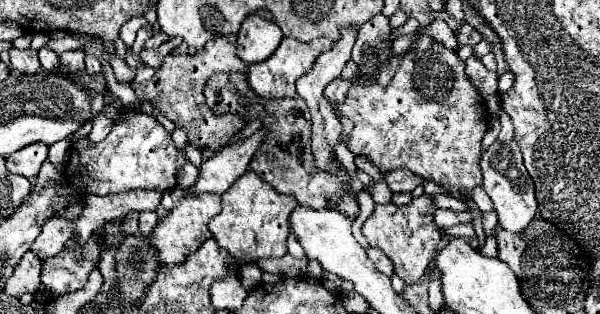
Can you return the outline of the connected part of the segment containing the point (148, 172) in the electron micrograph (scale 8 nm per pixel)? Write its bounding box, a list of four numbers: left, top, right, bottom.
[65,112,187,196]

